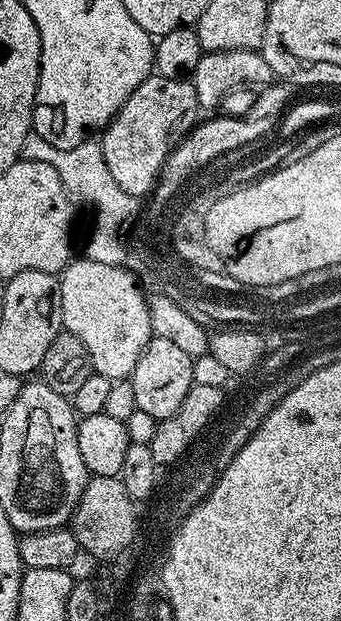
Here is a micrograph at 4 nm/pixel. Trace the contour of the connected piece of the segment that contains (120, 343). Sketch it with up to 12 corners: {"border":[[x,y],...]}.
{"border":[[117,264],[60,272],[64,330],[94,372],[129,379],[154,338],[146,292]]}

